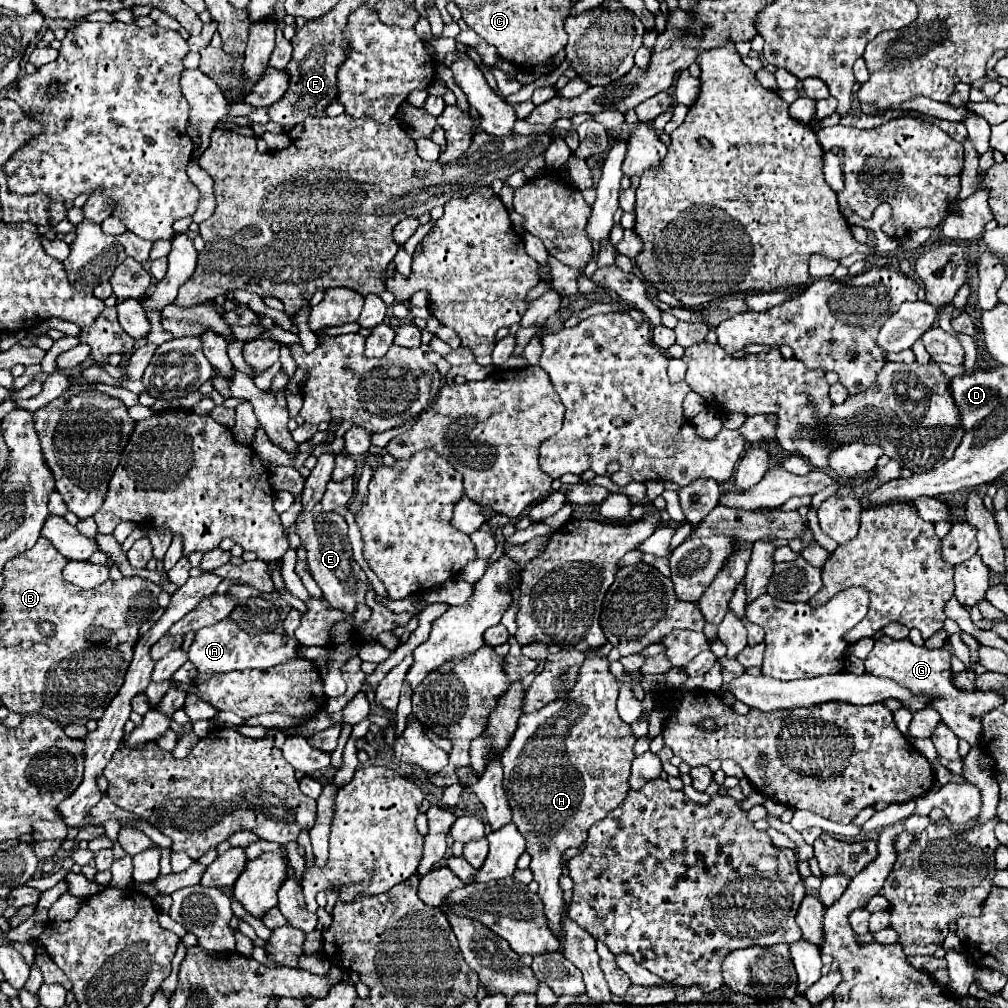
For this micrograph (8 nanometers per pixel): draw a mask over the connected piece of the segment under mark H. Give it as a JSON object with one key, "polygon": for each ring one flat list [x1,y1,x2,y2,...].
{"polygon":[[590,650,586,658,588,660,584,660,584,664,580,666,580,676,570,692,570,698,556,700,538,712,520,716,518,728,502,754,504,792,508,796,510,810,514,812,512,820,526,838,526,852,532,856,530,870,534,872,534,880,540,884,538,896,544,902,544,918,548,922,548,928,556,934,560,942,564,942,562,922,568,910,568,904,562,898,562,888,558,884,558,878,562,874,560,858,564,850,584,844,588,828,594,822,602,820,628,794,628,776,634,758,632,746,636,742,636,738,630,732,630,726,624,720,620,720,616,710,620,686,608,670,608,658,596,656,594,650]]}

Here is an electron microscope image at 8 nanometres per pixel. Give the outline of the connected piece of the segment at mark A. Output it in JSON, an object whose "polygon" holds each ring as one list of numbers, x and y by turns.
{"polygon":[[224,618,196,632,196,638,188,650,188,658,198,668,200,676,208,676,212,672,228,672,228,670,244,670,244,668,268,670,280,662,286,662,288,658,294,658,296,648,298,648,296,638,286,638,274,632,248,634,230,618]]}

